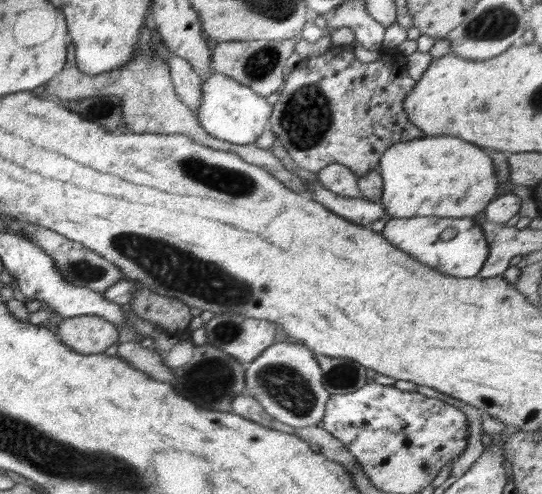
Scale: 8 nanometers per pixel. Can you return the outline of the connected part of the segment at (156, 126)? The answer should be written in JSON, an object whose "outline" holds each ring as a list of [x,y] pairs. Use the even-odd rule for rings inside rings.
{"outline":[[[68,42],[67,48],[67,59],[64,68],[48,83],[48,91],[52,95],[56,95],[58,99],[64,99],[64,101],[70,101],[70,99],[84,99],[84,97],[90,97],[90,95],[114,95],[116,97],[121,97],[122,99],[122,122],[126,123],[128,131],[134,133],[159,133],[159,134],[184,134],[190,136],[192,140],[196,143],[206,145],[212,149],[217,149],[225,152],[232,152],[240,156],[244,161],[252,163],[254,165],[259,165],[259,167],[264,167],[273,177],[276,177],[284,186],[288,186],[290,189],[299,192],[300,194],[307,194],[306,186],[309,185],[308,180],[304,180],[302,177],[297,176],[294,172],[285,169],[284,165],[270,150],[263,148],[258,148],[256,143],[248,143],[246,145],[233,144],[228,141],[218,139],[210,135],[198,121],[198,118],[194,113],[187,109],[187,106],[182,103],[176,94],[174,84],[172,83],[171,74],[169,73],[169,68],[167,64],[164,64],[160,59],[153,59],[151,56],[151,63],[144,59],[141,50],[137,49],[133,59],[124,65],[121,69],[114,70],[109,73],[99,74],[99,75],[87,75],[86,73],[81,73],[77,69],[77,64],[75,61],[75,49],[73,45]]]}

